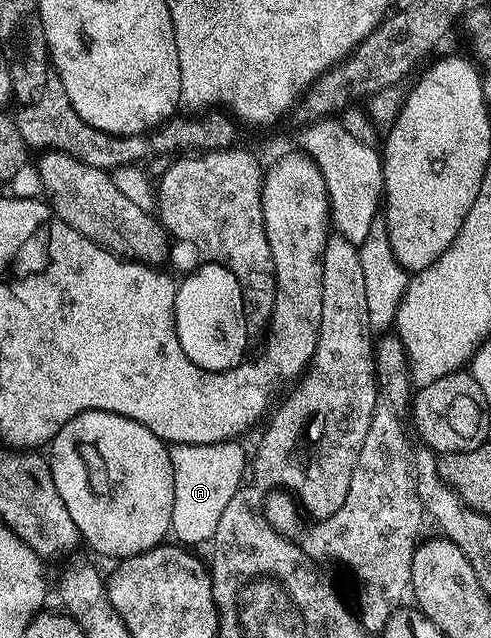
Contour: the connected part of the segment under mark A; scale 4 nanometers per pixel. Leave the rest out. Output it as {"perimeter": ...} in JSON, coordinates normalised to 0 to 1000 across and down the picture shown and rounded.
{"perimeter":[[[456,688],[426,696],[369,696],[354,697],[344,705],[344,718],[352,727],[352,749],[356,751],[356,782],[348,795],[348,835],[371,856],[401,857],[432,850],[438,832],[446,826],[446,813],[454,813],[454,799],[462,788],[491,765],[495,749],[503,741],[503,710],[499,704],[475,688]]]}

